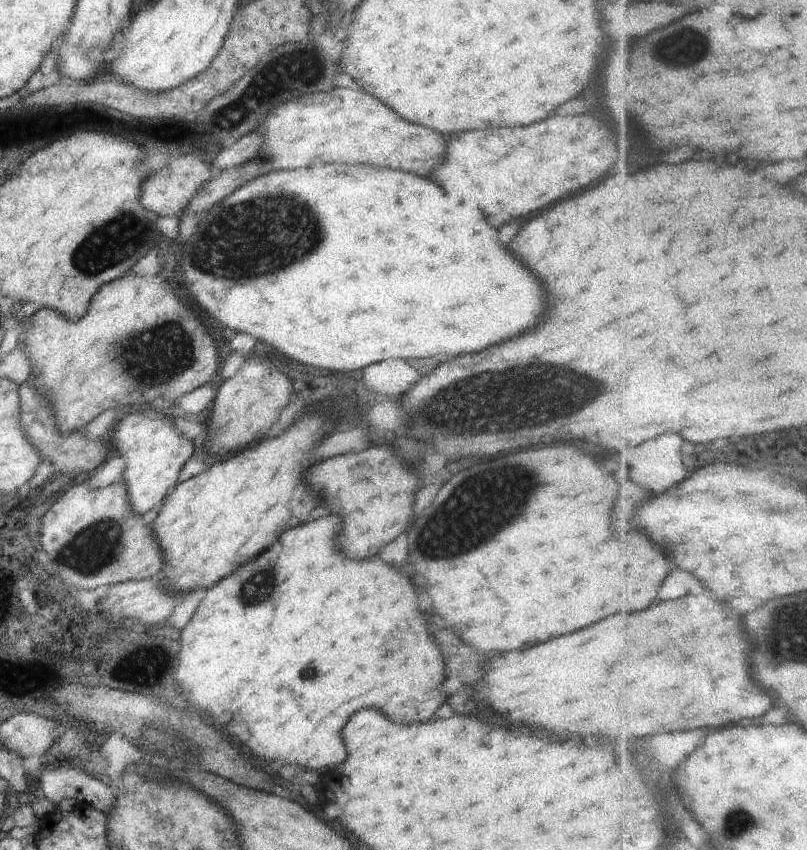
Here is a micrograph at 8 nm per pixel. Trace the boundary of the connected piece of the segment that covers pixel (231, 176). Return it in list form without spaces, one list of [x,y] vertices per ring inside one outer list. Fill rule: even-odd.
[[[256,158],[234,168],[214,171],[213,177],[188,201],[180,218],[208,211],[243,184],[274,170],[272,163]]]

